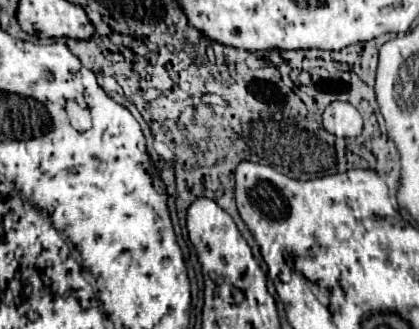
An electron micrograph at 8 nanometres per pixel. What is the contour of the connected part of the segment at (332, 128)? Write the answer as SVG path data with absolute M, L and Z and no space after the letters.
M332 101L322 113L322 125L328 133L336 137L358 137L362 133L362 117L350 105L342 101Z

